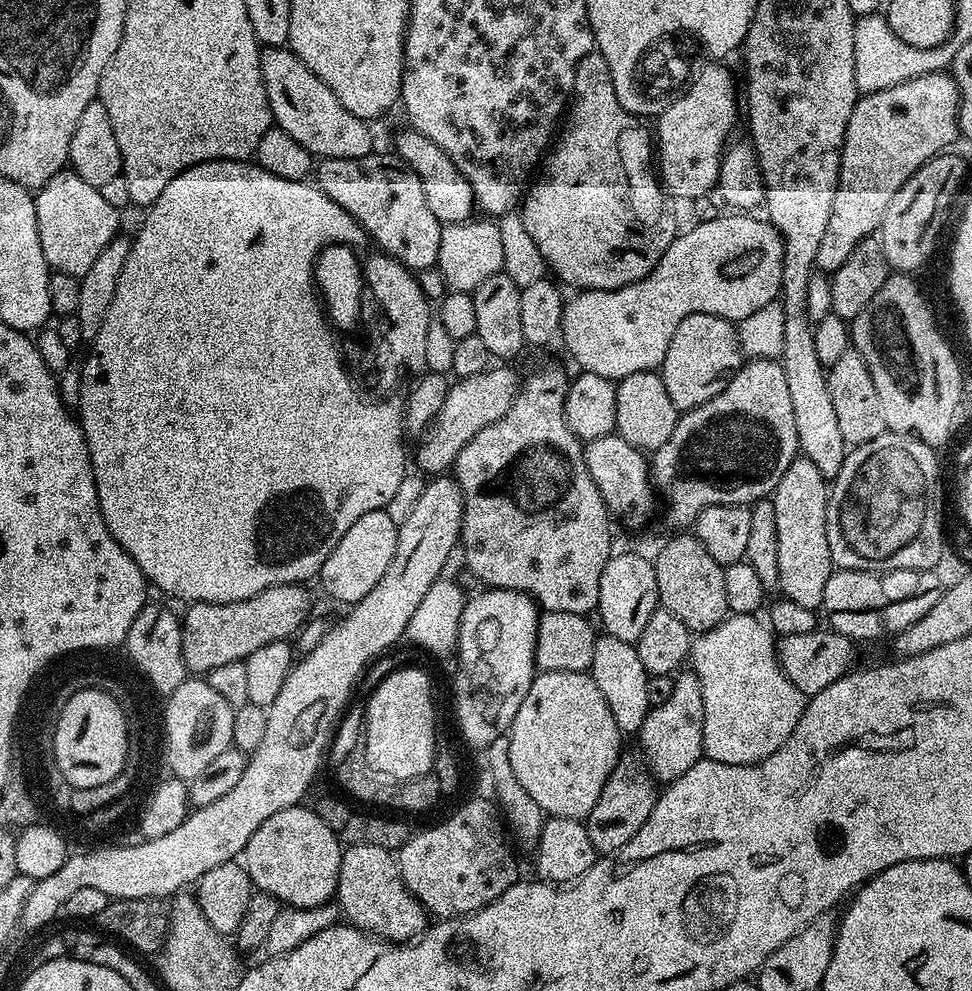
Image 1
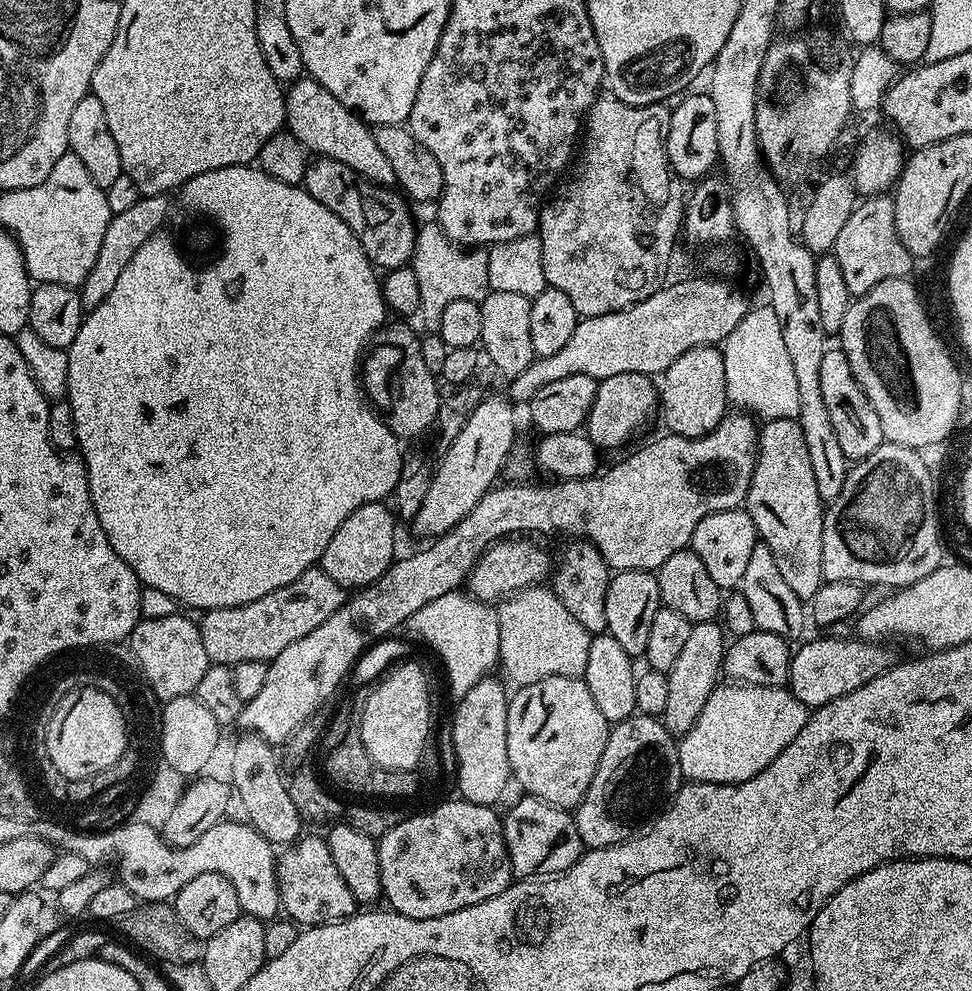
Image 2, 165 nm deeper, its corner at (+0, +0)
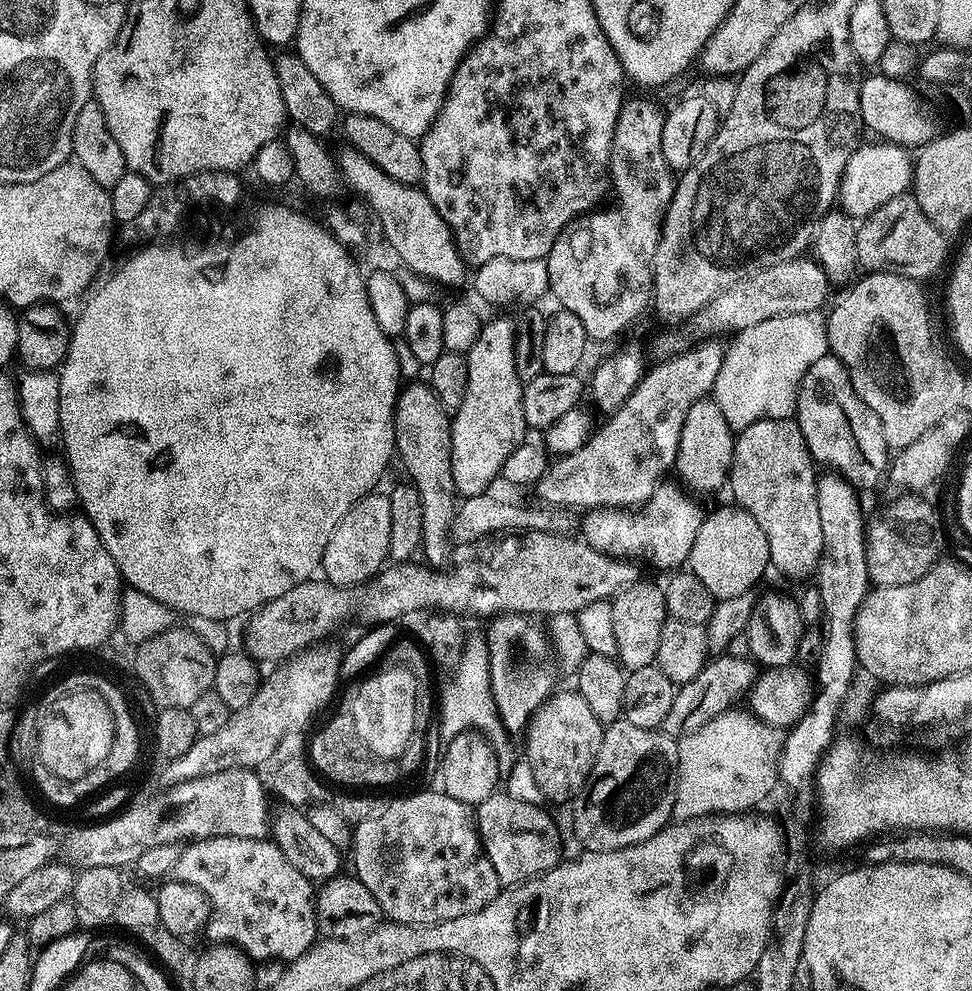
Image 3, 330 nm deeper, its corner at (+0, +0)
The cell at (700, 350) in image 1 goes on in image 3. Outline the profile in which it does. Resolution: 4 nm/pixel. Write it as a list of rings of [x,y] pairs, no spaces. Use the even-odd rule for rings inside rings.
[[[715,399],[693,400],[682,422],[680,445],[676,451],[675,471],[680,471],[681,478],[692,488],[708,490],[720,488],[723,484],[725,487],[732,466],[733,443],[733,430],[722,415],[722,410],[718,410]]]

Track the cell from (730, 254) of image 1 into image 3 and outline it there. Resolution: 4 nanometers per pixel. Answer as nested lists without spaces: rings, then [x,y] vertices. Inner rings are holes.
[[[865,143],[857,148],[850,162],[846,162],[846,170],[840,179],[838,204],[847,215],[853,218],[869,216],[890,198],[905,195],[912,182],[913,161],[909,153],[899,144],[876,143],[880,144]]]

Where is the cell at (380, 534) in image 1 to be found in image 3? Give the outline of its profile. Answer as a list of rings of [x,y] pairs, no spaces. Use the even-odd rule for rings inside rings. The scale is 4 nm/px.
[[[373,490],[357,500],[356,505],[349,508],[346,518],[342,518],[330,534],[330,542],[324,547],[323,579],[341,584],[343,588],[355,588],[385,567],[390,556],[390,502],[387,495],[379,491]]]

